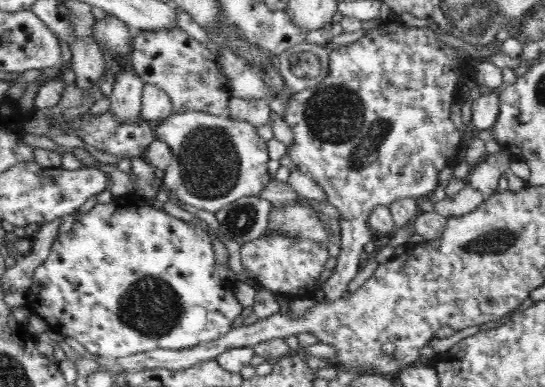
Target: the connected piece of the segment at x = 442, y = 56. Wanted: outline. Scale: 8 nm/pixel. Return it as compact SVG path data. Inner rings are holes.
M398 19L389 22L382 22L377 28L367 31L355 43L350 43L344 47L332 49L328 56L328 73L322 78L320 84L308 85L304 90L293 93L291 98L286 102L284 109L283 120L286 125L290 127L293 139L292 143L287 145L287 155L291 159L298 170L304 175L312 177L314 181L324 190L327 195L327 200L340 209L342 212L342 219L339 221L341 226L341 241L340 255L337 258L336 268L332 272L332 276L324 284L322 290L322 301L320 304L330 304L333 301L340 301L347 295L348 284L356 277L358 272L362 269L360 267L360 255L364 250L365 245L369 242L374 242L370 227L366 224L369 218L371 209L375 205L388 206L394 199L401 197L412 198L427 198L436 191L438 182L440 181L440 173L450 165L454 165L456 157L460 152L462 137L454 126L454 119L450 118L450 107L455 103L455 85L460 77L460 73L469 73L472 71L474 75L474 66L468 61L458 61L454 57L454 49L440 42L436 38L436 34L428 27L420 28L416 26L406 26Z

